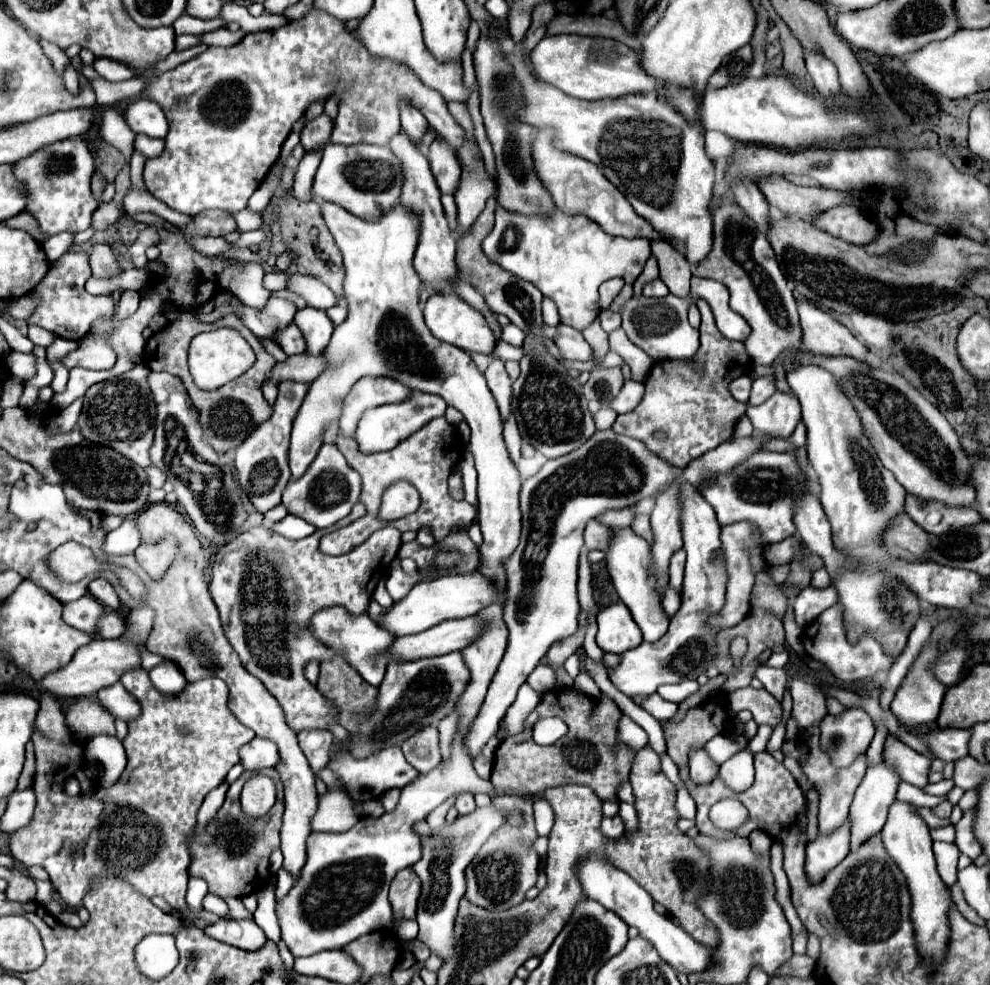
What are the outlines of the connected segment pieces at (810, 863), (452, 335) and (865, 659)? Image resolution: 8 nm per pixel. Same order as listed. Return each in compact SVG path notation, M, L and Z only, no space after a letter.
M849 820L837 828L831 836L819 834L819 838L807 844L805 874L811 882L821 882L835 864L849 854Z
M433 294L425 304L425 322L435 338L449 342L465 352L479 352L479 354L491 356L495 350L497 340L493 332L489 330L483 314L471 308L465 300L461 300L455 294Z
M831 606L829 610L825 610L813 624L809 624L805 628L805 636L803 636L803 646L805 646L805 652L821 662L831 674L835 674L841 682L857 682L857 680L865 680L865 678L871 678L875 676L877 672L881 670L889 670L891 664L895 662L895 658L887 656L883 646L871 638L869 634L863 636L863 640L851 644L847 640L847 628L845 628L845 622L843 622L843 606Z

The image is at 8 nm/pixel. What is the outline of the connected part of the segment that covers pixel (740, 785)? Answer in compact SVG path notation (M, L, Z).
M741 750L719 768L719 778L723 784L737 792L747 790L754 782L754 776L753 756L747 750Z

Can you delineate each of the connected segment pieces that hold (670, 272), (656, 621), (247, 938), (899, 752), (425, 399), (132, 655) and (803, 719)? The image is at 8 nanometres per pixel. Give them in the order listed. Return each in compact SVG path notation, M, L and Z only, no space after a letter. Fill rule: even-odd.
M659 242L651 244L653 256L659 262L659 270L661 270L661 280L665 282L670 293L686 298L690 293L691 281L691 264L687 262L687 258L683 258L683 254L679 254L675 248L671 248L669 244L659 246Z
M617 528L613 530L613 538L609 542L609 550L605 554L607 572L613 580L613 586L619 594L619 598L625 602L625 606L631 610L635 622L639 622L639 628L643 632L643 638L647 642L655 642L663 638L669 626L669 616L661 608L661 600L655 596L655 576L651 576L651 548L649 544L637 536L631 528Z
M219 920L203 928L205 934L243 950L259 950L267 938L253 920Z
M891 734L885 736L883 756L887 758L887 766L891 766L891 770L895 770L903 782L909 782L919 788L927 786L927 772L931 764L927 756L915 752L901 740L891 738Z
M413 390L411 396L403 402L399 402L399 404L385 404L385 406L371 408L363 414L363 418L359 422L359 428L357 428L357 434L355 434L359 450L367 452L367 454L377 452L377 450L391 450L399 442L403 442L405 438L409 438L411 434L421 430L433 418L443 416L445 408L447 408L447 404L443 402L441 396L433 396L433 394L419 392L419 390Z
M125 636L115 638L115 640L107 640L107 638L97 638L93 642L89 642L87 646L79 648L73 656L73 660L63 666L61 670L47 674L41 680L41 686L47 688L49 692L55 692L57 696L65 696L65 698L79 698L79 696L95 696L99 688L103 686L113 686L115 682L119 682L119 678L133 668L141 668L141 650L145 648L145 644L135 644L131 640L127 640Z
M791 680L789 688L793 696L793 718L799 722L799 726L801 728L819 726L819 722L827 716L823 690L803 680Z

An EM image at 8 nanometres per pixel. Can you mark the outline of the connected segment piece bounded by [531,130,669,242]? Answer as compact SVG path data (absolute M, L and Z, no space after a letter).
M539 130L533 146L531 146L531 156L533 156L533 168L537 178L543 182L543 186L549 190L555 206L569 216L583 214L591 220L595 220L607 234L611 236L623 236L623 238L647 238L649 242L653 240L663 240L669 242L669 236L659 234L645 218L639 218L633 210L633 206L627 202L627 198L603 176L599 166L595 166L589 160L583 160L579 156L561 152L553 148L549 142L549 136L553 136L551 130Z

